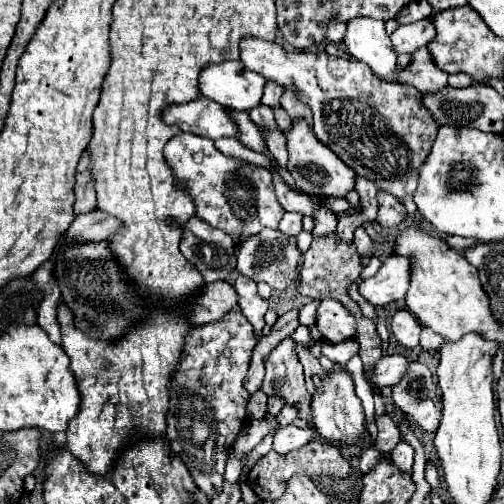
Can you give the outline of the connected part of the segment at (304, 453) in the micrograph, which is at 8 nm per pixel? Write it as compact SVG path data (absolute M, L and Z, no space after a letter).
M311 442L311 446L301 446L297 450L291 450L287 454L275 454L273 450L267 452L263 458L259 458L247 474L247 484L253 488L253 492L259 496L259 500L277 500L285 494L287 482L293 476L307 476L325 492L335 492L339 498L349 500L349 476L351 476L351 462L341 454L339 448L327 444L327 442Z

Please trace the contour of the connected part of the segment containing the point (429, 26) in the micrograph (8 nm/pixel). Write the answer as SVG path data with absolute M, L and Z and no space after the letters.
M427 16L423 20L411 22L411 24L401 24L391 34L391 40L393 40L395 50L399 50L399 54L403 54L403 52L415 52L415 50L427 46L429 42L435 40L435 36L437 36L437 30L435 30L433 18Z

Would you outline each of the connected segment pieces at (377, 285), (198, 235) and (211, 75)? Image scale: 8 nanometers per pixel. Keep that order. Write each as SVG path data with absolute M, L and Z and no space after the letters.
M391 254L383 260L379 272L363 280L359 292L373 304L385 306L389 302L403 300L411 282L411 256Z
M191 218L185 224L181 254L195 264L195 268L203 274L205 282L235 280L237 262L231 236L215 230L213 226L207 226L199 218Z
M239 62L211 64L199 76L199 90L205 98L237 112L257 108L263 88L265 78L243 68Z

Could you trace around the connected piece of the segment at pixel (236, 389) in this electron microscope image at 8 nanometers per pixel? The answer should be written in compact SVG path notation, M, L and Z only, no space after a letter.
M239 306L215 324L195 326L187 336L185 354L169 386L171 402L167 414L167 440L171 442L171 454L185 462L195 486L209 498L223 490L223 472L229 458L227 446L235 442L245 422L249 394L243 388L243 378L255 344L251 324L243 318Z

